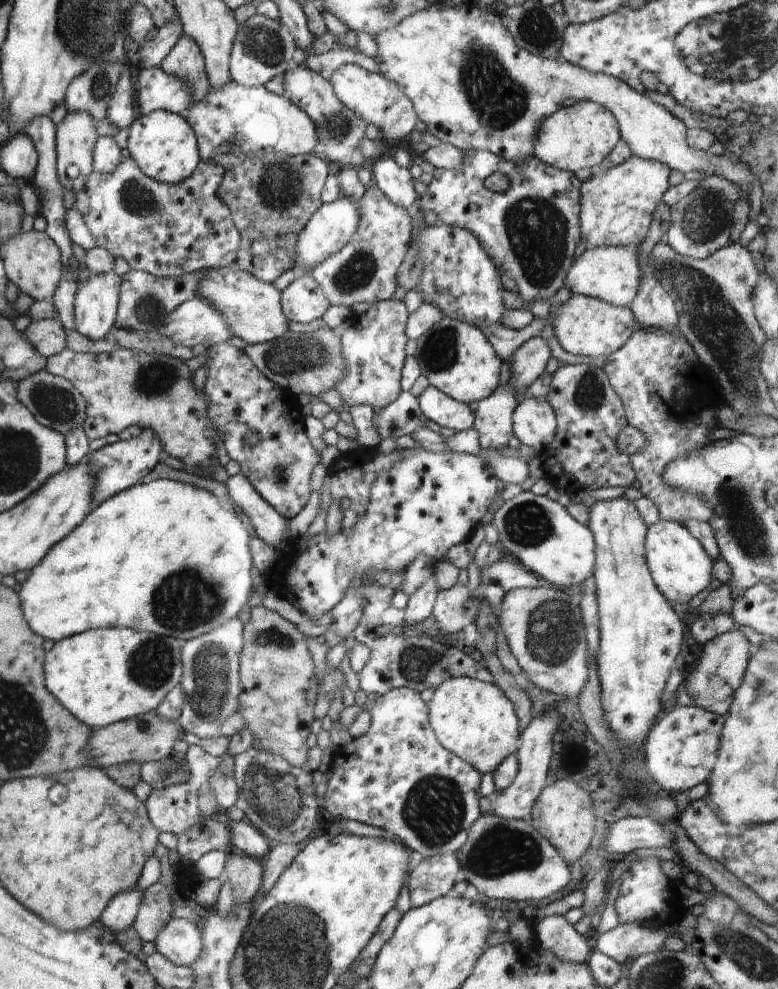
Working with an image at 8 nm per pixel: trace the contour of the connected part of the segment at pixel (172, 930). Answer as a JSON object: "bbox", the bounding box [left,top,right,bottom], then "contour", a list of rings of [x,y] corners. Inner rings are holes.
{"bbox":[157,917,203,967],"contour":[[[172,917],[157,936],[157,951],[171,963],[191,967],[202,952],[203,938],[196,924]]]}

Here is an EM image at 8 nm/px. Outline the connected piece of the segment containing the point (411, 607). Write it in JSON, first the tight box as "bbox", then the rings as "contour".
{"bbox":[404,576,438,627],"contour":[[[430,576],[412,595],[406,608],[404,609],[404,620],[410,627],[411,625],[420,624],[432,614],[433,606],[438,594],[438,587],[434,576]]]}

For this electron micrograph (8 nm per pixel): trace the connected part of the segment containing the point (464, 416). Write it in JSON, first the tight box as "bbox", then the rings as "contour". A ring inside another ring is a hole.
{"bbox":[417,384,475,431],"contour":[[[429,384],[417,399],[422,414],[441,427],[457,431],[473,428],[475,414],[468,404],[450,398],[450,395],[444,394],[434,386]]]}

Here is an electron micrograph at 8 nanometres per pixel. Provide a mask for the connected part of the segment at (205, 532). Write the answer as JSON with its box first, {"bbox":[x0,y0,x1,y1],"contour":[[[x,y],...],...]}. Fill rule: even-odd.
{"bbox":[17,479,253,642],"contour":[[[156,479],[149,483],[138,483],[100,502],[97,508],[68,537],[64,537],[45,554],[44,560],[30,571],[30,575],[23,584],[18,585],[17,593],[20,595],[21,606],[24,608],[25,621],[29,623],[34,632],[54,642],[90,629],[110,626],[148,630],[148,632],[154,632],[154,634],[163,637],[172,637],[182,642],[200,636],[213,628],[222,626],[228,620],[236,618],[239,610],[247,604],[247,600],[252,594],[250,569],[253,566],[253,560],[249,547],[250,537],[248,530],[238,519],[236,508],[222,505],[222,502],[219,502],[203,488],[196,488],[188,483],[171,481],[170,479]]]}

